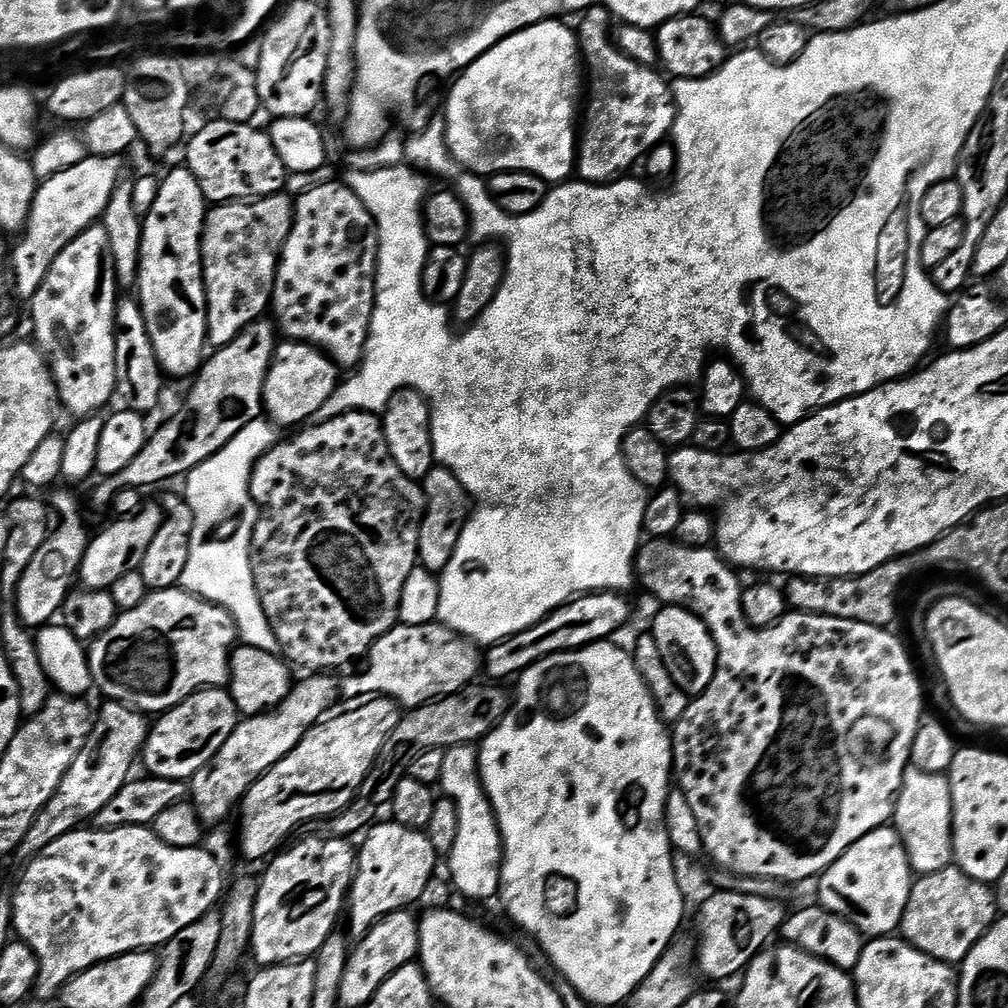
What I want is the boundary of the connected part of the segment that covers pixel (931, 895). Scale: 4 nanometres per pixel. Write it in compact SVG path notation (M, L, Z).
M949 866L934 874L920 876L913 883L899 931L903 939L930 958L959 966L997 919L998 905L993 889L970 878L961 868Z

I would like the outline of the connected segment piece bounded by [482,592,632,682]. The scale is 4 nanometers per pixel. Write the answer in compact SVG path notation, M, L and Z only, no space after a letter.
M594 592L581 594L555 608L545 620L539 620L532 628L522 630L518 634L491 645L482 660L482 668L488 672L489 681L504 682L507 676L515 677L525 672L534 662L546 658L550 654L572 652L575 648L584 648L588 644L596 644L600 640L608 640L632 616L632 608L628 605L627 595L618 592Z

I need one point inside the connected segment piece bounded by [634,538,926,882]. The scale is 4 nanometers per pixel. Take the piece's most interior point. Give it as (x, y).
(798, 748)

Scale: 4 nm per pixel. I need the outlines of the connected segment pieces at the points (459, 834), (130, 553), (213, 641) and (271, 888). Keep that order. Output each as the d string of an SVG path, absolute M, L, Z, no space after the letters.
M459 744L444 752L442 770L438 781L444 792L456 803L456 841L452 844L452 853L448 856L448 872L452 875L452 884L468 900L497 899L500 891L500 866L504 862L504 846L500 843L500 827L496 825L496 816L492 812L492 803L484 792L484 783L480 781L480 757L471 744Z
M148 504L141 512L134 513L129 520L116 520L109 528L102 529L97 536L95 533L80 563L79 583L93 590L110 590L114 582L122 578L122 574L130 569L139 569L146 550L150 550L150 542L154 542L154 534L158 534L165 519L165 509L160 509L156 504Z
M177 586L175 588L162 588L159 590L149 591L142 603L133 608L125 608L117 615L113 624L107 628L101 636L97 636L91 641L90 647L87 649L88 665L92 671L92 683L97 689L101 688L105 692L109 701L117 704L126 704L130 708L136 709L137 712L145 714L163 714L169 712L174 706L178 706L186 698L190 698L190 694L200 692L203 688L224 688L230 680L230 657L233 648L237 647L238 633L236 623L232 615L225 608L220 608L216 604L211 604L208 600L201 600L199 596L193 596L189 592Z
M312 836L292 849L281 851L267 865L269 868L264 876L259 877L260 889L254 902L254 930L250 945L250 956L257 960L257 965L291 964L315 957L322 942L337 931L336 919L339 916L341 919L346 908L358 852L348 845L351 843L347 839L321 836Z

